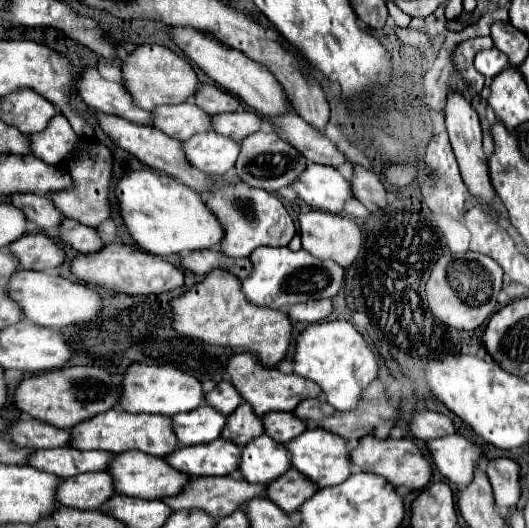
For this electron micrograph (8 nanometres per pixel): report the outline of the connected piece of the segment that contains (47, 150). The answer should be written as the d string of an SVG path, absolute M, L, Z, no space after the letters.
M54 115L44 131L28 135L30 151L48 165L62 163L68 153L78 145L80 137L70 127L64 115Z

